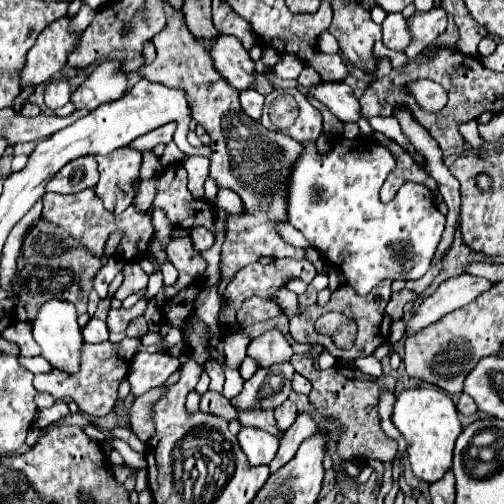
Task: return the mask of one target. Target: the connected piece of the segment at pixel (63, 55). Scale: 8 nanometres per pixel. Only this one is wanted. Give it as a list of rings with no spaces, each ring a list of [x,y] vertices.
[[[58,18],[54,24],[42,30],[36,44],[28,52],[26,68],[22,70],[22,86],[34,82],[36,86],[56,76],[68,58],[68,52],[74,50],[78,36],[68,32],[70,18]]]

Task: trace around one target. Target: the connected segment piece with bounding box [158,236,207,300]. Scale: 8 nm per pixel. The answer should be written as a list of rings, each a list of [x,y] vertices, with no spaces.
[[[190,236],[170,240],[166,246],[166,254],[174,268],[178,270],[178,282],[174,286],[164,286],[158,296],[168,298],[178,294],[182,288],[194,284],[206,270],[207,262],[201,257],[200,253],[193,249]]]

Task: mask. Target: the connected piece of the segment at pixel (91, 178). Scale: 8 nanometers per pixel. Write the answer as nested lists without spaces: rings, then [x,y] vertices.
[[[82,156],[68,162],[48,184],[45,193],[72,194],[78,190],[94,188],[98,184],[98,164],[94,156]]]

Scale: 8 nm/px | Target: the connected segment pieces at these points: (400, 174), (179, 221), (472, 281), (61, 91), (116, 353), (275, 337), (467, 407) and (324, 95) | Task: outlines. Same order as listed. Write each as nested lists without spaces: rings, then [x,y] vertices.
[[[373,133],[373,139],[377,144],[386,146],[388,150],[398,160],[398,164],[394,166],[394,172],[390,172],[390,176],[386,178],[382,190],[380,190],[380,200],[382,202],[390,202],[396,194],[396,190],[404,184],[404,182],[416,182],[424,184],[430,190],[436,190],[435,180],[422,168],[412,161],[413,158],[396,142],[387,138],[382,133]]]
[[[182,164],[168,166],[158,178],[158,194],[152,206],[162,208],[174,226],[180,226],[180,228],[204,226],[212,234],[216,234],[214,218],[198,218],[198,214],[204,212],[204,208],[200,206],[202,202],[192,198],[186,184],[188,184],[188,178],[186,178],[184,166]]]
[[[460,274],[454,278],[444,280],[438,290],[428,296],[414,312],[414,316],[406,322],[406,336],[418,334],[432,322],[440,320],[442,316],[462,308],[464,304],[470,304],[478,294],[486,292],[492,284],[486,278]]]
[[[58,78],[58,80],[52,80],[48,86],[46,86],[46,92],[44,92],[44,102],[50,110],[56,110],[64,104],[70,102],[70,84],[66,78]]]
[[[124,338],[118,344],[112,342],[102,342],[102,344],[84,344],[82,348],[82,366],[80,372],[76,374],[66,374],[62,370],[52,370],[50,374],[38,374],[34,376],[34,388],[38,392],[48,392],[54,398],[72,398],[84,414],[90,416],[106,416],[116,402],[118,394],[118,384],[128,372],[128,362],[132,356],[138,352],[140,340],[138,338]]]
[[[278,330],[266,332],[264,336],[252,340],[248,346],[248,356],[256,360],[258,368],[268,368],[270,364],[290,362],[292,354],[294,354],[292,346]]]
[[[462,394],[460,400],[458,400],[458,412],[466,414],[466,416],[472,416],[472,414],[478,412],[478,406],[474,404],[474,400],[468,394]]]
[[[324,82],[316,88],[310,88],[310,94],[318,98],[332,114],[336,114],[344,124],[360,120],[360,104],[352,88],[344,82]]]

